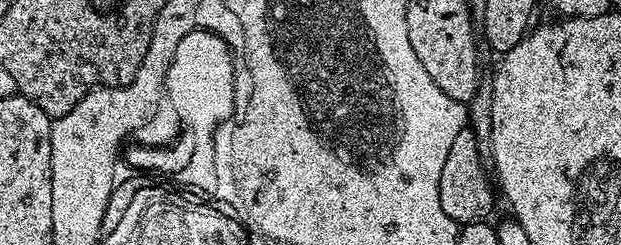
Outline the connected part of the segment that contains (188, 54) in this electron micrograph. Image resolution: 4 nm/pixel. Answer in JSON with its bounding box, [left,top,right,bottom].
[162,30,232,178]

